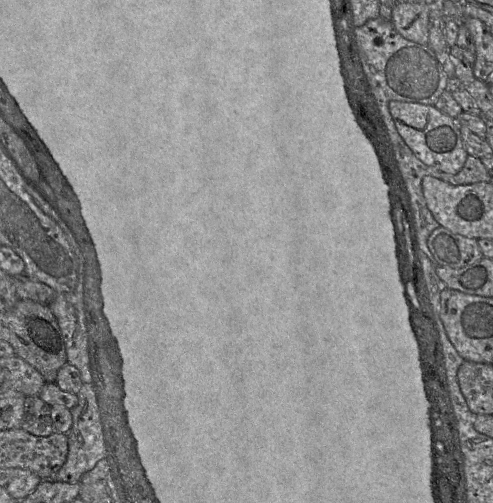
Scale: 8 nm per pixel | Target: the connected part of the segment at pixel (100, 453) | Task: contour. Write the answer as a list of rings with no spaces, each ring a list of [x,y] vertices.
[[[82,383],[80,390],[76,393],[77,402],[70,409],[72,416],[72,423],[70,429],[65,433],[67,436],[68,443],[68,452],[66,459],[60,469],[51,479],[41,479],[41,480],[52,480],[58,482],[67,482],[67,483],[77,483],[80,481],[81,476],[87,471],[91,470],[99,460],[105,458],[105,448],[104,441],[102,436],[101,424],[98,415],[98,410],[95,402],[94,392],[90,384]]]

